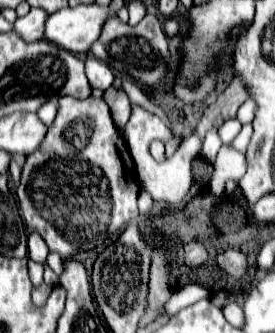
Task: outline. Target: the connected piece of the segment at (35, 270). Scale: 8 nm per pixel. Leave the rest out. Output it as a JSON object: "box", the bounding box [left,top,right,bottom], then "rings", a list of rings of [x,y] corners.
{"box":[29,261,43,287],"rings":[[[29,261],[29,279],[31,279],[33,287],[41,285],[43,283],[43,265],[39,265],[35,261]]]}

